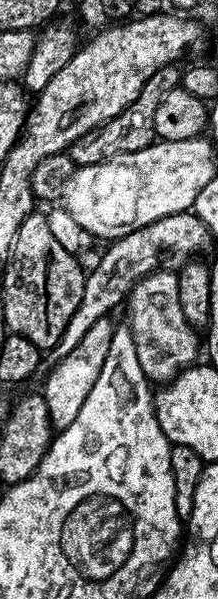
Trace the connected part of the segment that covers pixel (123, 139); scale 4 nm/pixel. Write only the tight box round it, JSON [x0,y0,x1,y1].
[68,63,183,166]

